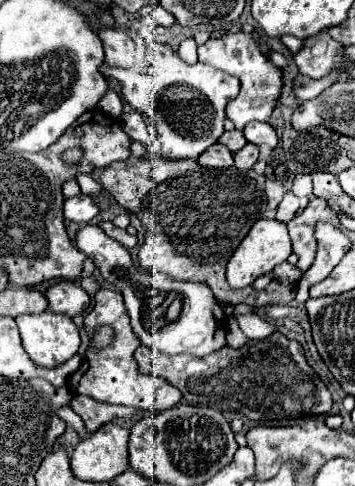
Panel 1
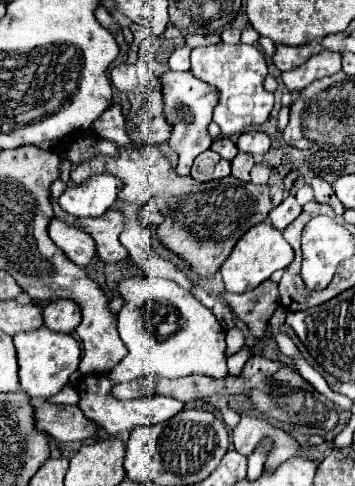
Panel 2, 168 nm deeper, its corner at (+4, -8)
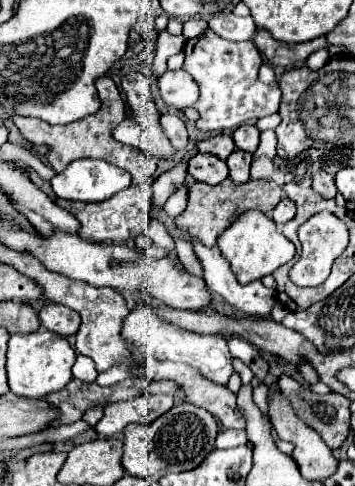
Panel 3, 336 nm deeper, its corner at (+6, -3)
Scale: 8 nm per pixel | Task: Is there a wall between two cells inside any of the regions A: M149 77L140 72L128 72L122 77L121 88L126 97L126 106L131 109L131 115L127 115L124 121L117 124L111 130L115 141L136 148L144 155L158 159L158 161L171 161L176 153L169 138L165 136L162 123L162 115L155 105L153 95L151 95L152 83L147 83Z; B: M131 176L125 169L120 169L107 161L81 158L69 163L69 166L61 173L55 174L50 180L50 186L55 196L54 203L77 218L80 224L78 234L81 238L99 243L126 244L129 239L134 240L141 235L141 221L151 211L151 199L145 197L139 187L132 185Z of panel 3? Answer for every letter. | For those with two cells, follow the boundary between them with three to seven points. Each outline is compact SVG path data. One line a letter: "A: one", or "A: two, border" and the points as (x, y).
A: one
B: two, border (131, 185), (118, 190), (104, 200), (93, 202), (73, 201), (67, 198), (55, 197)

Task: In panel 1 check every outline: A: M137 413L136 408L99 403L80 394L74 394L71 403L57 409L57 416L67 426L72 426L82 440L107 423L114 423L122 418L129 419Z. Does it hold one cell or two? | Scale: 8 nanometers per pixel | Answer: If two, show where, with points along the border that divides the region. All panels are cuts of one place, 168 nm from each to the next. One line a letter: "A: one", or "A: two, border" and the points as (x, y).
A: two, border (69, 404), (80, 418), (89, 432)

